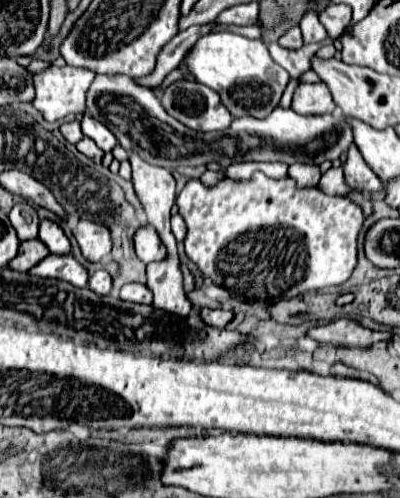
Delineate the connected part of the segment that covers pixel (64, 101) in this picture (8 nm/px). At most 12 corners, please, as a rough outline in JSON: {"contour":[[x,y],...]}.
{"contour":[[52,66],[34,76],[32,104],[50,122],[86,110],[96,74]]}

